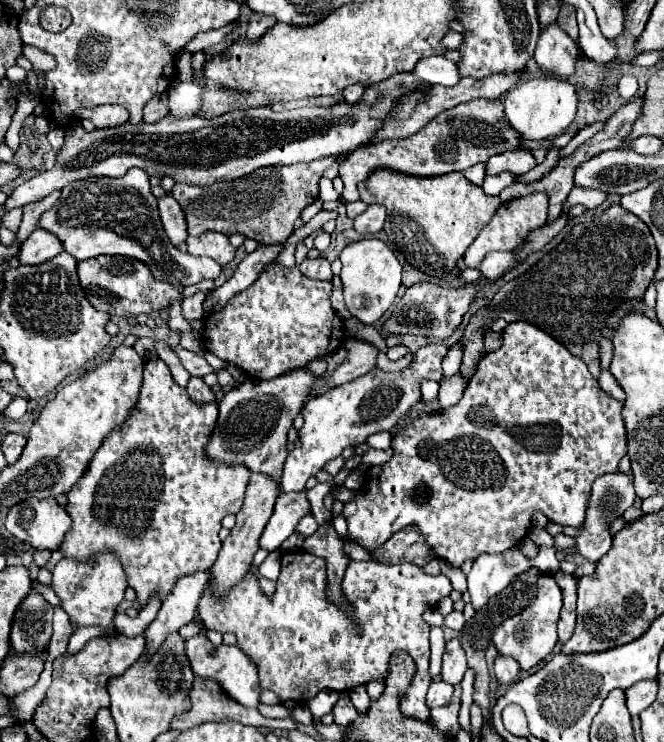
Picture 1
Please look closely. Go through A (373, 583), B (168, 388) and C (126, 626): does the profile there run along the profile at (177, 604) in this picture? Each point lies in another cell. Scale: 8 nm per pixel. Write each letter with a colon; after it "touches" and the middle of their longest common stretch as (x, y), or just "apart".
A: touches (198, 602)
B: touches (179, 579)
C: touches (154, 618)

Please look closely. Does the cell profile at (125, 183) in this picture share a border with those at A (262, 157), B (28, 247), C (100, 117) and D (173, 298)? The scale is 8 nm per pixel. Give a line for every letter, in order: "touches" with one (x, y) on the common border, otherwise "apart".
A: touches (107, 176)
B: touches (53, 234)
C: apart
D: touches (141, 262)

